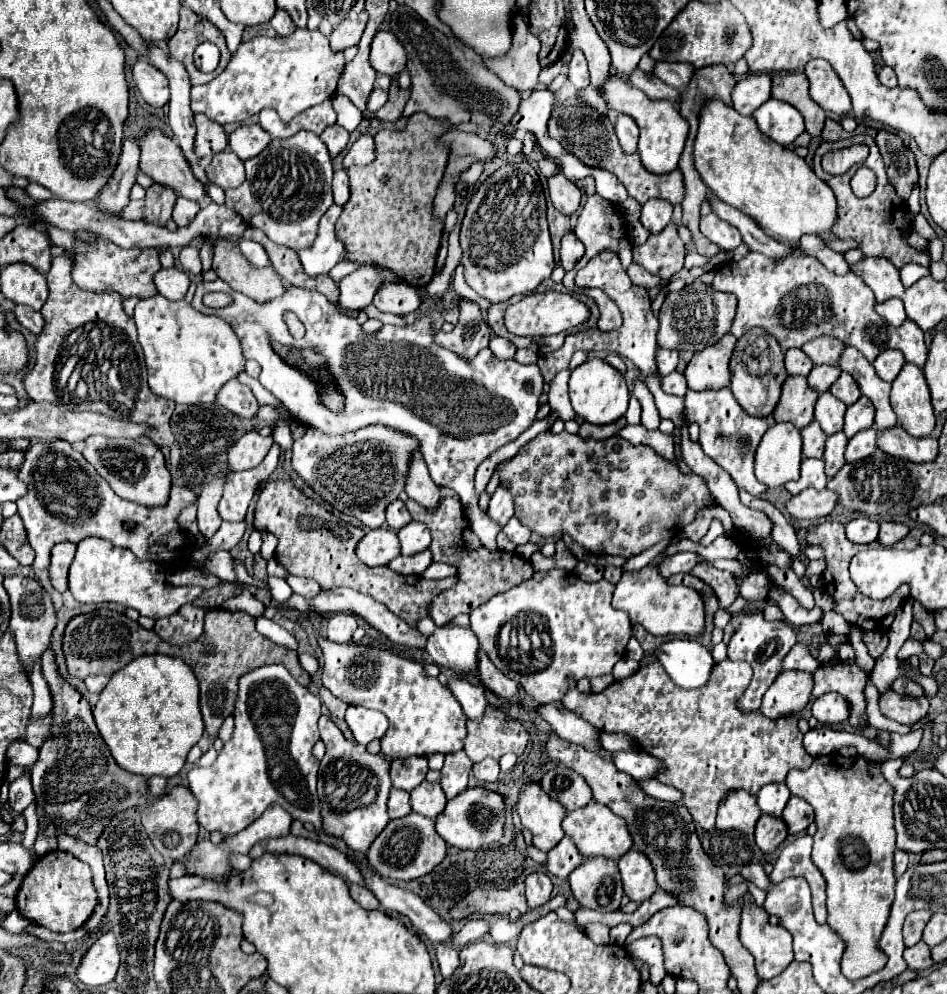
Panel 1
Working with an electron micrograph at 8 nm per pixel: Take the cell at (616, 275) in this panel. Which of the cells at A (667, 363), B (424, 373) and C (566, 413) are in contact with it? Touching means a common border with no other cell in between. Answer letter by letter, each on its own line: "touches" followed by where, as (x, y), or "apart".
A: touches (655, 360)
B: touches (540, 374)
C: touches (557, 373)

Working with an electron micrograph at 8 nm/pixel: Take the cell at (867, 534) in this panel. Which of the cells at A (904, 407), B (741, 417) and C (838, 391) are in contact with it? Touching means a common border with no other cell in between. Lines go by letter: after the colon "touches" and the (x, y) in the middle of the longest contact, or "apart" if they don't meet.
A: apart
B: apart
C: apart

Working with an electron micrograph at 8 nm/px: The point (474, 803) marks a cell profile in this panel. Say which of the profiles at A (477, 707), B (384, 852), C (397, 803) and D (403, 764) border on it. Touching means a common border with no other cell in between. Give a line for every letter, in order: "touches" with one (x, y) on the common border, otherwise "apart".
A: apart
B: touches (438, 833)
C: apart
D: apart

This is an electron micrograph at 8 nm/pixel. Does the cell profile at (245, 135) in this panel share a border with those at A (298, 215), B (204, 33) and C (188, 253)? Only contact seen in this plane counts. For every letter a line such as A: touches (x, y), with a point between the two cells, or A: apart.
A: touches (260, 152)
B: apart
C: apart

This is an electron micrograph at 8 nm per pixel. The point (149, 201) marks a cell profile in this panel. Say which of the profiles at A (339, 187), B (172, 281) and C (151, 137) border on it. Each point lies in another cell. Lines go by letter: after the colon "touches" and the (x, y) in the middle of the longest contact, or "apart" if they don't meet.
A: apart
B: apart
C: touches (168, 186)

